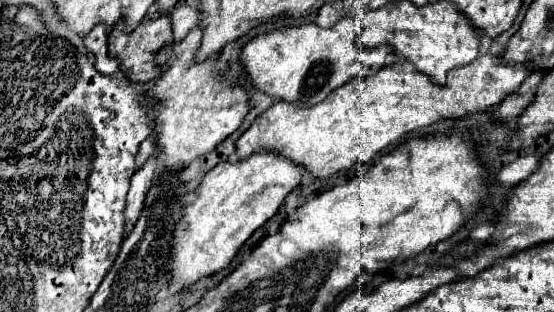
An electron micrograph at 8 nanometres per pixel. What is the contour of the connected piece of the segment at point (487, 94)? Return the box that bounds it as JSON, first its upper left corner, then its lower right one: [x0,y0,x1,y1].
[235,55,533,179]

